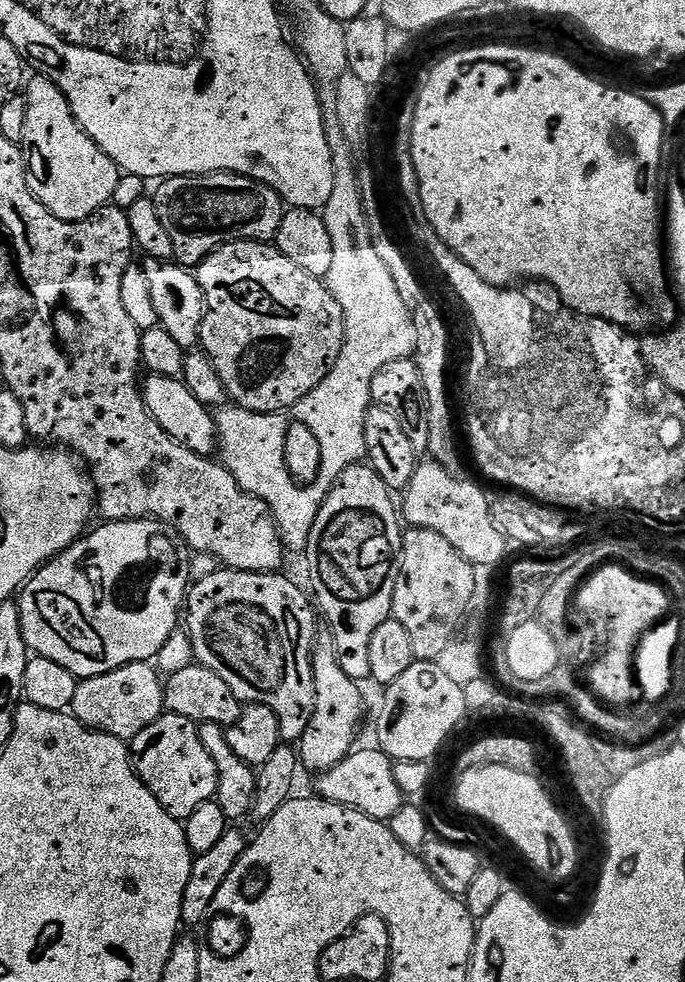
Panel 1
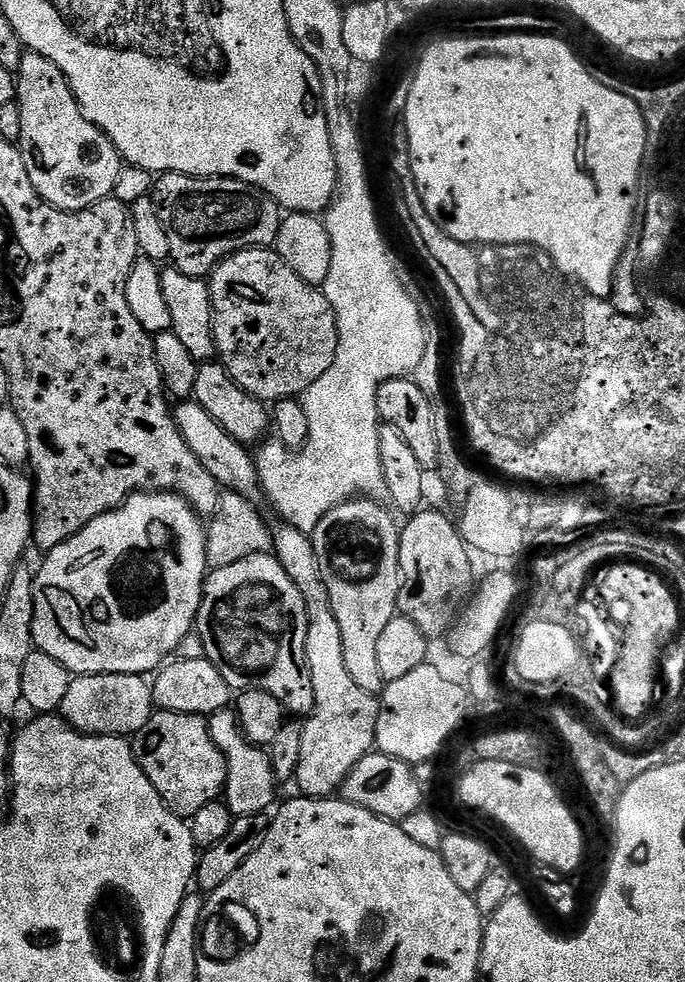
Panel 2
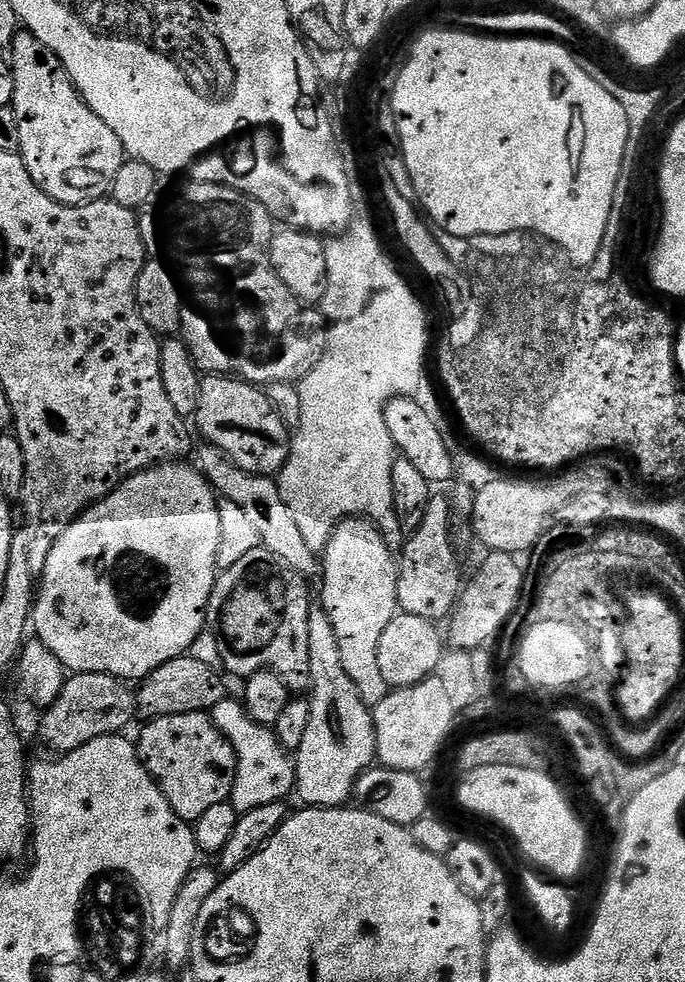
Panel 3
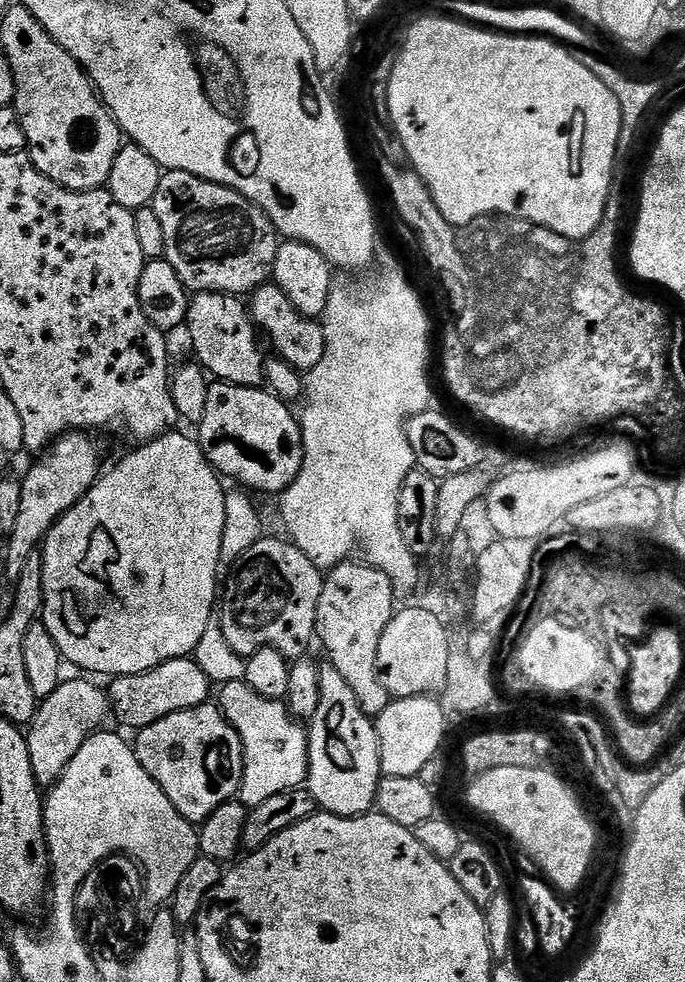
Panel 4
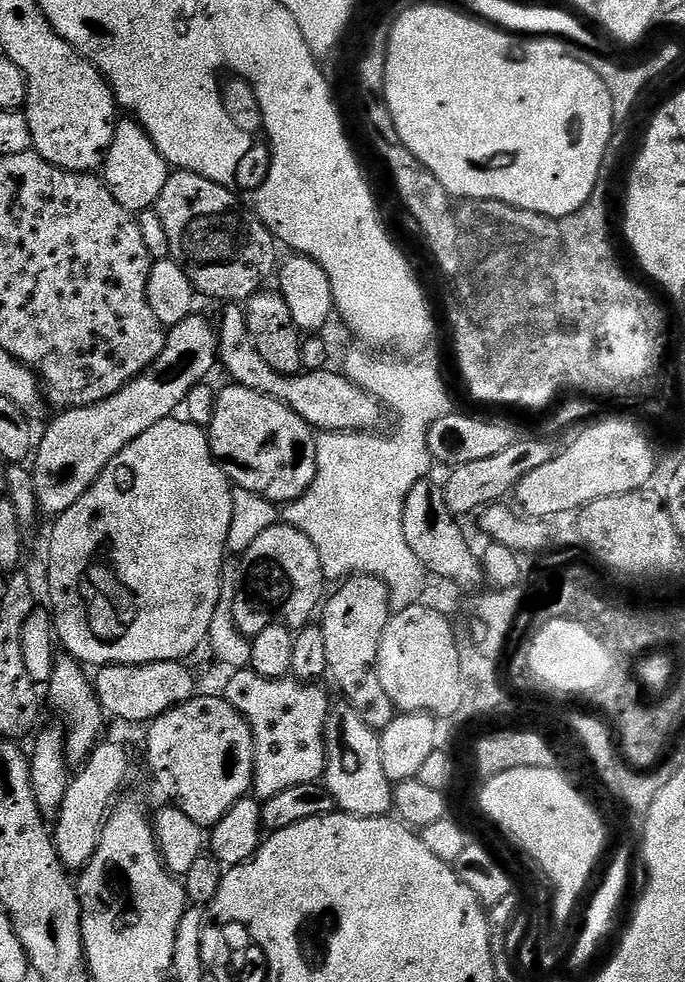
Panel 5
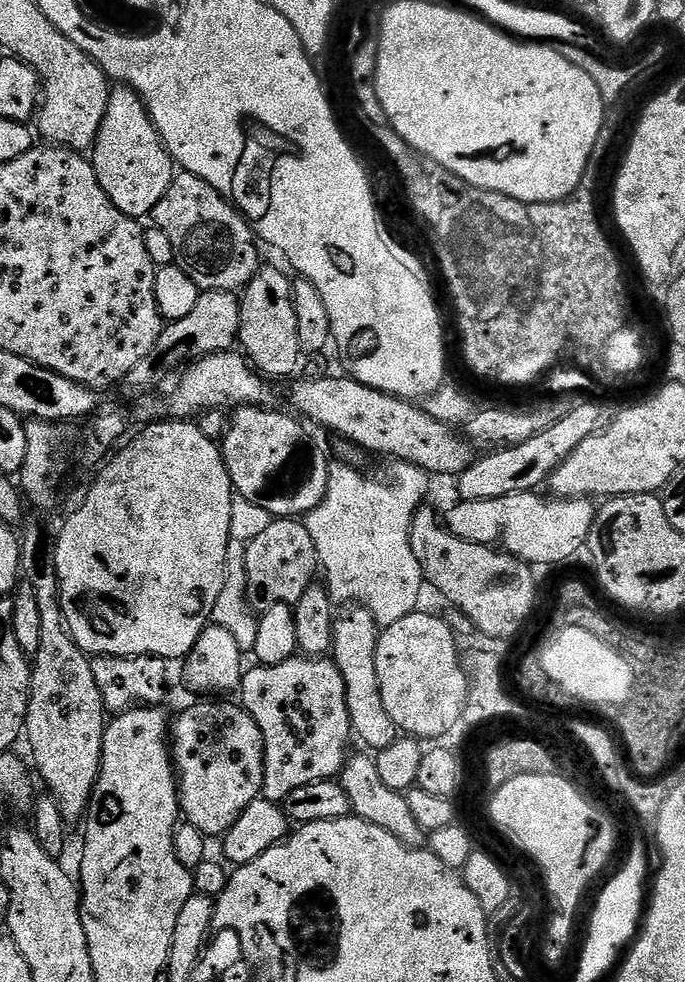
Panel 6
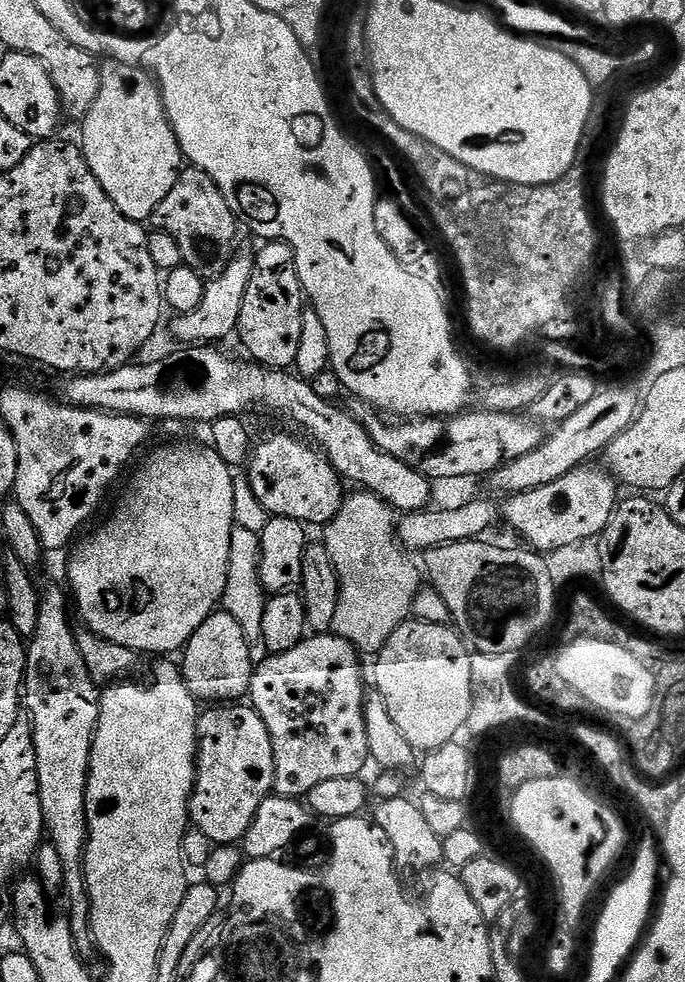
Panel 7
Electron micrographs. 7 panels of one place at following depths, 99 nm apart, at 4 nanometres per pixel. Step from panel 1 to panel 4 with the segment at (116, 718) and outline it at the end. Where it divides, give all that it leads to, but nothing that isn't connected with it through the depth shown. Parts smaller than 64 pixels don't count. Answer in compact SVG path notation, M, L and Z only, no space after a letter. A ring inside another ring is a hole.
M65 679L54 690L54 694L43 697L36 709L36 716L27 725L26 735L30 750L30 766L34 766L34 778L40 783L41 789L50 790L60 775L70 766L74 754L82 750L82 746L97 732L113 715L112 702L103 687L91 684L88 680Z

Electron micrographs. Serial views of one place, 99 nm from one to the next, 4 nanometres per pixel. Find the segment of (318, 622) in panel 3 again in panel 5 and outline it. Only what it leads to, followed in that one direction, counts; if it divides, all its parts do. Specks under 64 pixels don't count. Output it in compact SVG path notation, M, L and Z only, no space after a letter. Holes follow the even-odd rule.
M347 704L333 707L328 713L326 730L324 731L324 774L322 783L332 795L332 803L341 812L349 816L388 816L393 811L393 781L386 778L386 770L382 770L382 750L377 729L370 728L362 722L360 715Z

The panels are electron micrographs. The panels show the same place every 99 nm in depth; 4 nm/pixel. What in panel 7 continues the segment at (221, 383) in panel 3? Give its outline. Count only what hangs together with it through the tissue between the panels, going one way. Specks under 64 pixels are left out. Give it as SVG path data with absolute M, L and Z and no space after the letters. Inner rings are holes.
M284 432L266 437L261 444L259 441L253 447L248 457L246 477L269 517L285 516L305 526L326 526L336 517L336 512L346 499L345 485L333 470L332 463L324 459L311 443L308 444Z

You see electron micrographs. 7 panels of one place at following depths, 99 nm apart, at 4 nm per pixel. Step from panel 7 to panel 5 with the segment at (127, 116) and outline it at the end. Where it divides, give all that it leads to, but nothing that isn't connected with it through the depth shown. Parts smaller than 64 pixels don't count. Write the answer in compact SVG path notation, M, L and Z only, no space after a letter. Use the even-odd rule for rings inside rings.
M131 118L124 119L116 125L116 133L104 159L102 179L110 194L114 194L114 198L127 212L139 214L149 211L162 194L162 186L166 186L170 175L170 165L154 146L143 126Z

